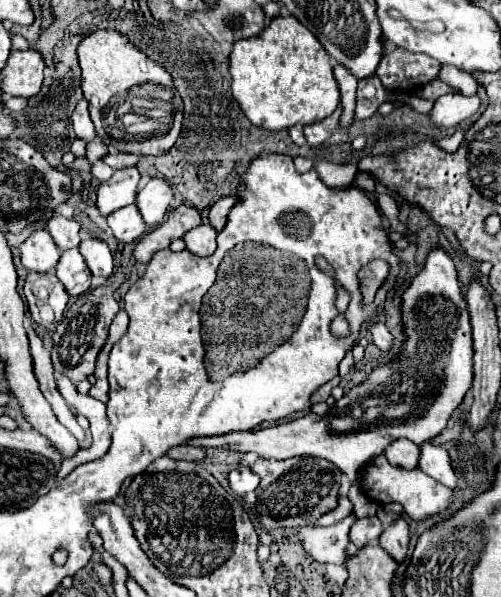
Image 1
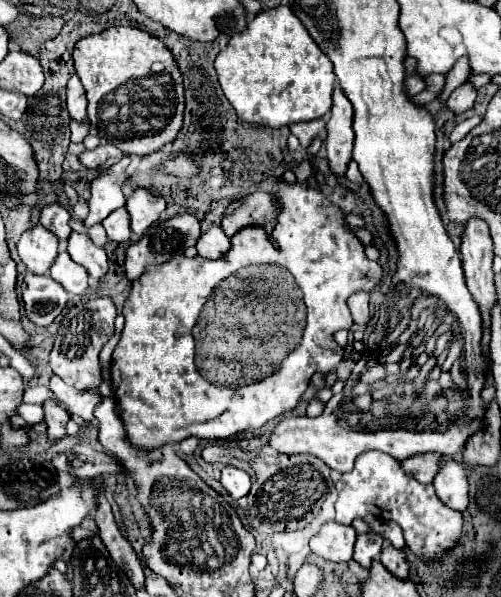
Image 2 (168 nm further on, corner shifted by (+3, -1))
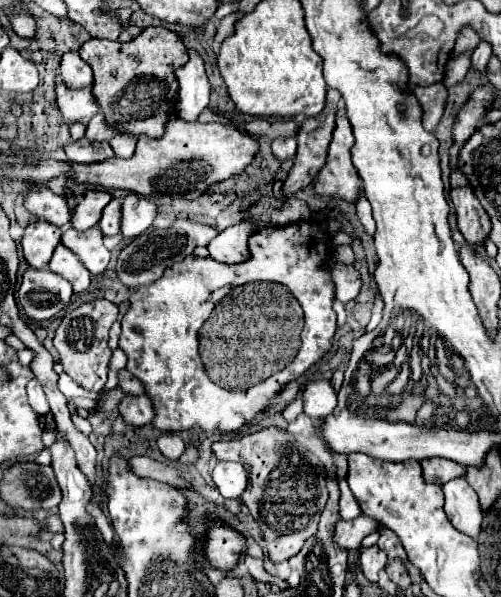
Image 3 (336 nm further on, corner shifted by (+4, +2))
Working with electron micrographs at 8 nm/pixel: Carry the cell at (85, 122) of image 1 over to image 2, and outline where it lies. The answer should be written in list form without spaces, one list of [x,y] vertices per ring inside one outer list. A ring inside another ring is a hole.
[[[73,74],[69,78],[69,84],[67,84],[67,110],[69,110],[69,116],[75,118],[75,120],[83,120],[87,116],[85,108],[87,108],[85,88],[83,88],[79,76]]]

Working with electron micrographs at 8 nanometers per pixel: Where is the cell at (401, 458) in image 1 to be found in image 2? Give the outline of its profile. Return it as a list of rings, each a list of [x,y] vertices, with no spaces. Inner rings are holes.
[[[417,454],[415,458],[407,458],[407,462],[401,462],[403,470],[407,470],[415,480],[429,484],[437,476],[441,468],[441,454]]]

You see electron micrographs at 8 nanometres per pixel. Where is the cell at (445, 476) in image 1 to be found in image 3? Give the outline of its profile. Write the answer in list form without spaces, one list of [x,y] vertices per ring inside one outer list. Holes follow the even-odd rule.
[[[462,477],[462,479],[452,479],[450,483],[444,483],[442,491],[446,497],[444,511],[452,521],[452,525],[458,531],[476,539],[482,525],[482,509],[480,509],[478,497],[474,495],[474,489]]]

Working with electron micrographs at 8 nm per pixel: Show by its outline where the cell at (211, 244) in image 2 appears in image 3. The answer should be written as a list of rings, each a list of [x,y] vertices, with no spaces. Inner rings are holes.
[[[238,223],[232,227],[226,227],[224,231],[220,231],[210,243],[208,243],[208,251],[210,257],[220,261],[220,263],[240,263],[248,259],[248,237],[254,233],[256,229],[250,223]]]

